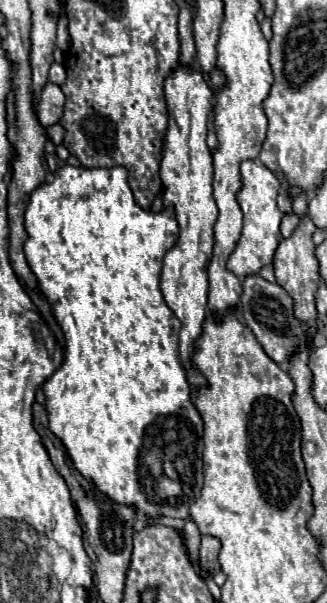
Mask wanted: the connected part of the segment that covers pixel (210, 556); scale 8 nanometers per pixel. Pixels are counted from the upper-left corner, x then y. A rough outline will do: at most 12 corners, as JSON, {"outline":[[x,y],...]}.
{"outline":[[202,535],[200,567],[208,573],[218,569],[220,541]]}

